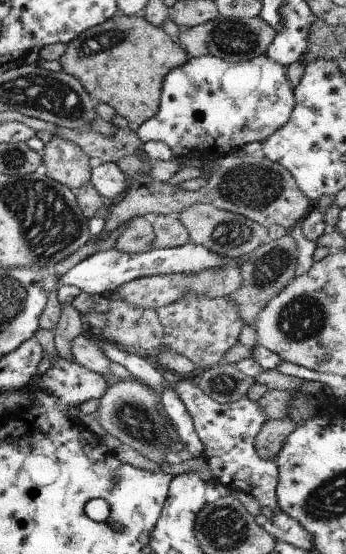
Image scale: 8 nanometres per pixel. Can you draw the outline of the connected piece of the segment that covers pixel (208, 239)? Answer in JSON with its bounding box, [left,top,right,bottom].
[179,203,267,258]

